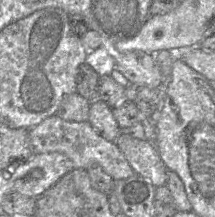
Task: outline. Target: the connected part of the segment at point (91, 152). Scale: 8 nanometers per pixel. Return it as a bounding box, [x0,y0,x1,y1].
[28,115,135,181]

